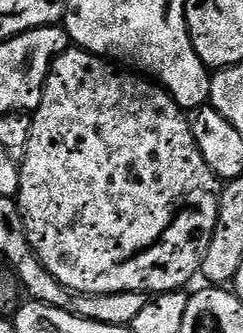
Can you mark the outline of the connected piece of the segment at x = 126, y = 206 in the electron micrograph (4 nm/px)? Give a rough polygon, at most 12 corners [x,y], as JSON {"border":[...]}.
{"border":[[55,57],[17,203],[87,296],[202,269],[221,181],[188,113]]}

